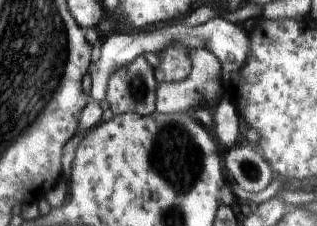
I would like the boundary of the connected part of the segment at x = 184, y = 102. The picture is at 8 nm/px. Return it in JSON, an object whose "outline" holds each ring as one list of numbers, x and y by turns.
{"outline":[[188,44,188,50,188,57,190,63,192,63,190,75,180,82,158,82,156,96,158,96,157,110,160,113,184,113,193,111,198,107,205,107,214,112,217,94,224,94,225,85,220,80,220,76,223,76,223,74,217,56,204,47]]}

